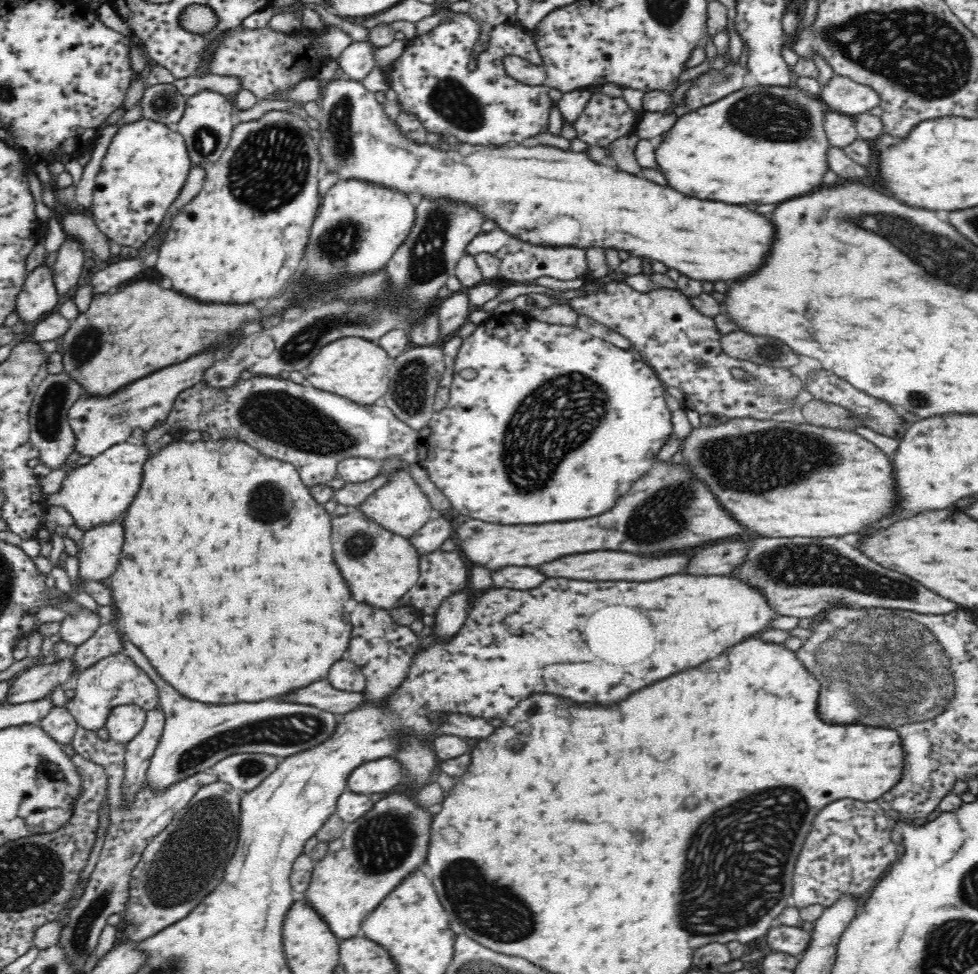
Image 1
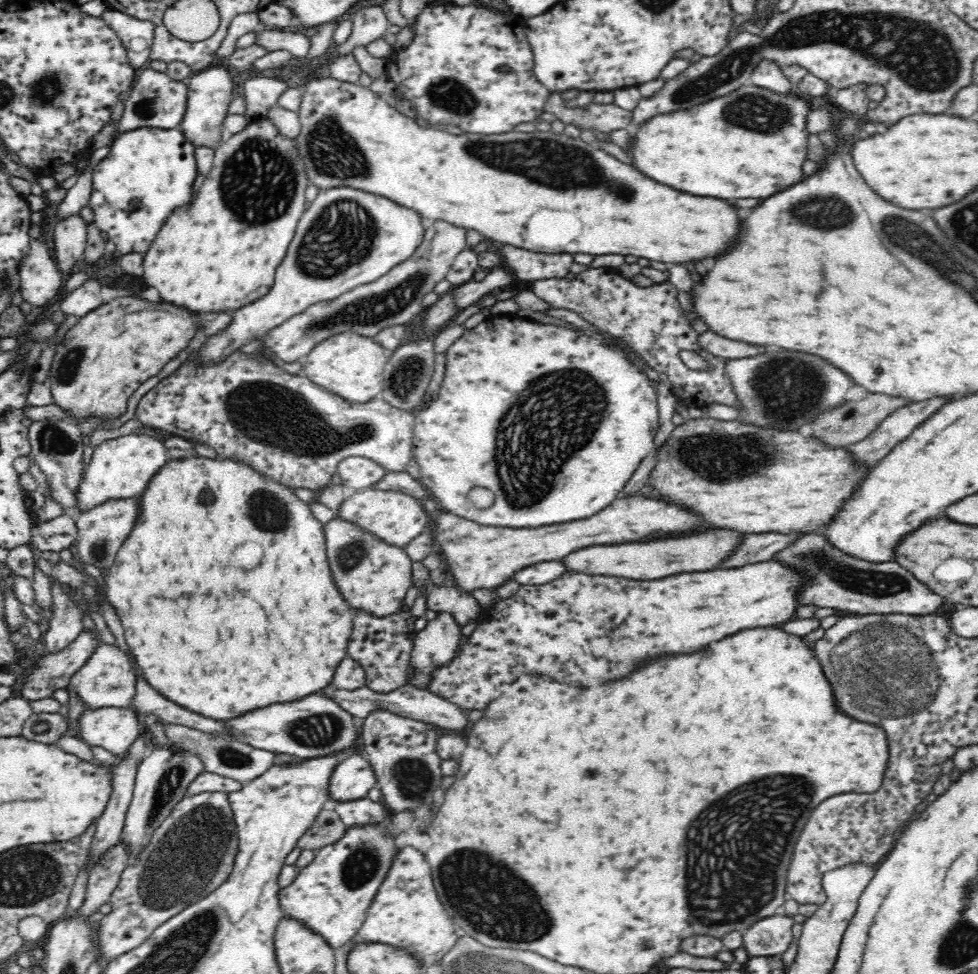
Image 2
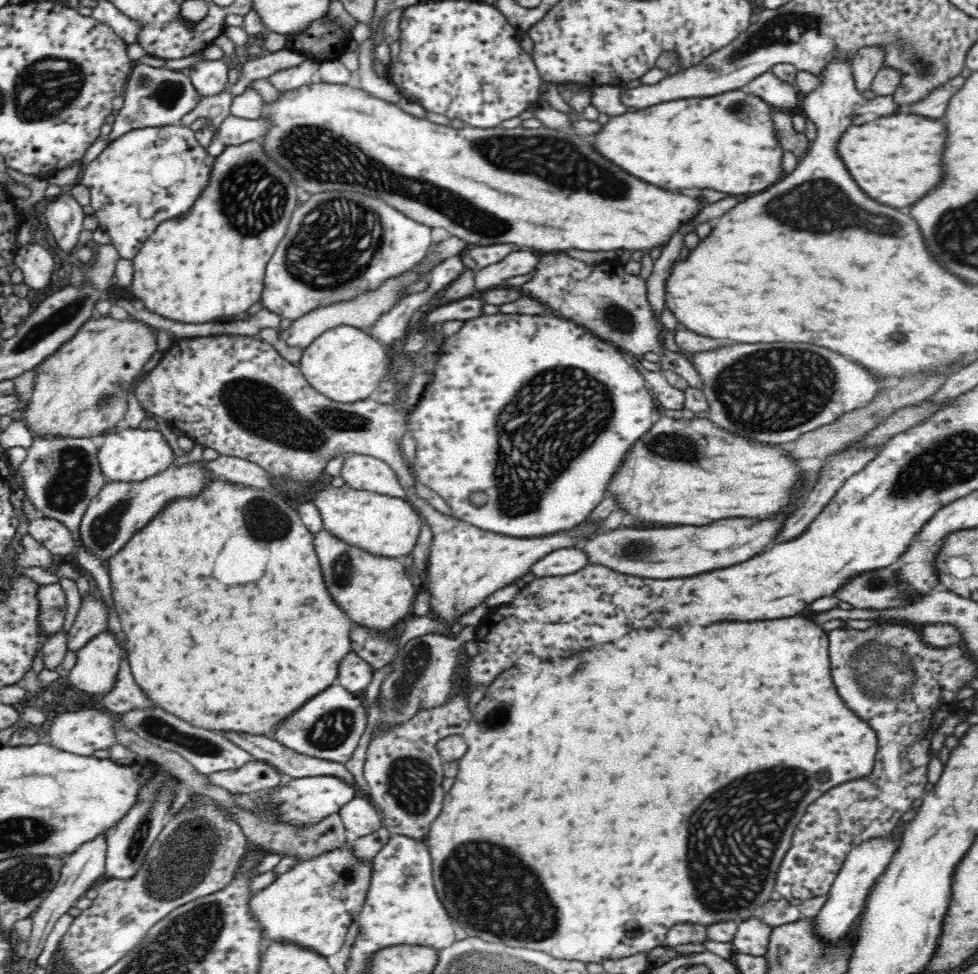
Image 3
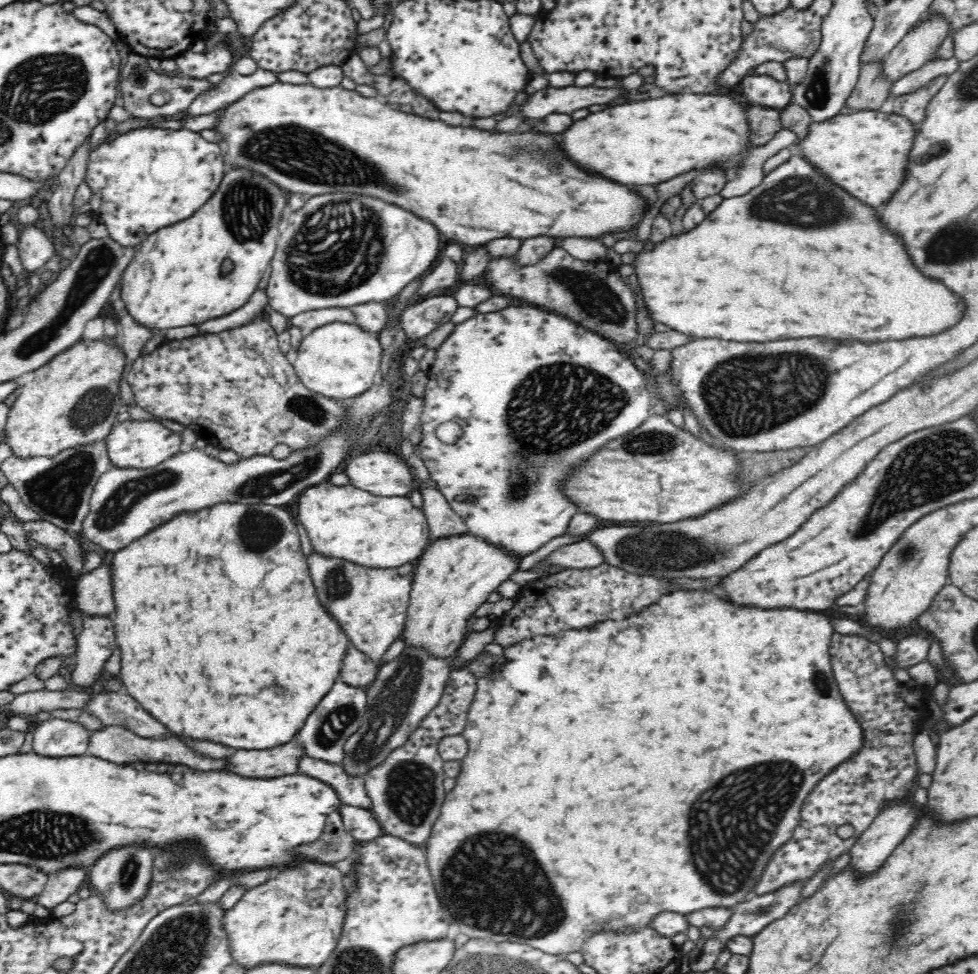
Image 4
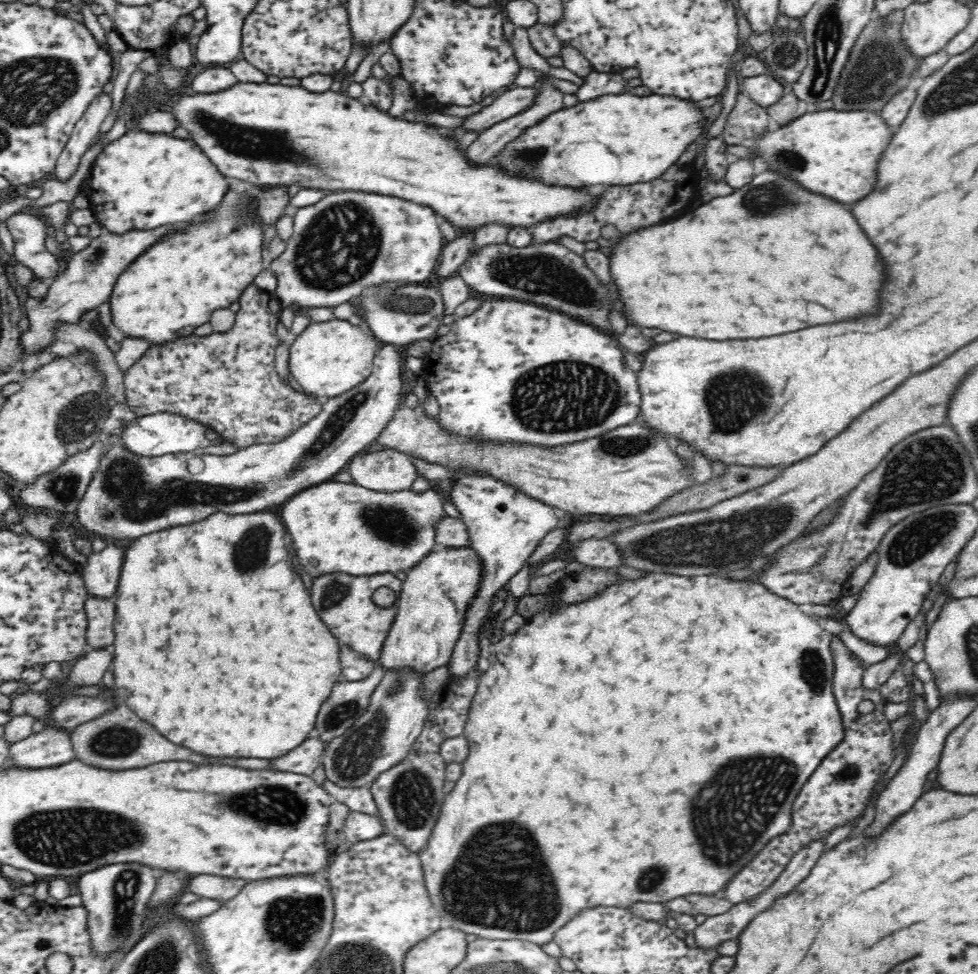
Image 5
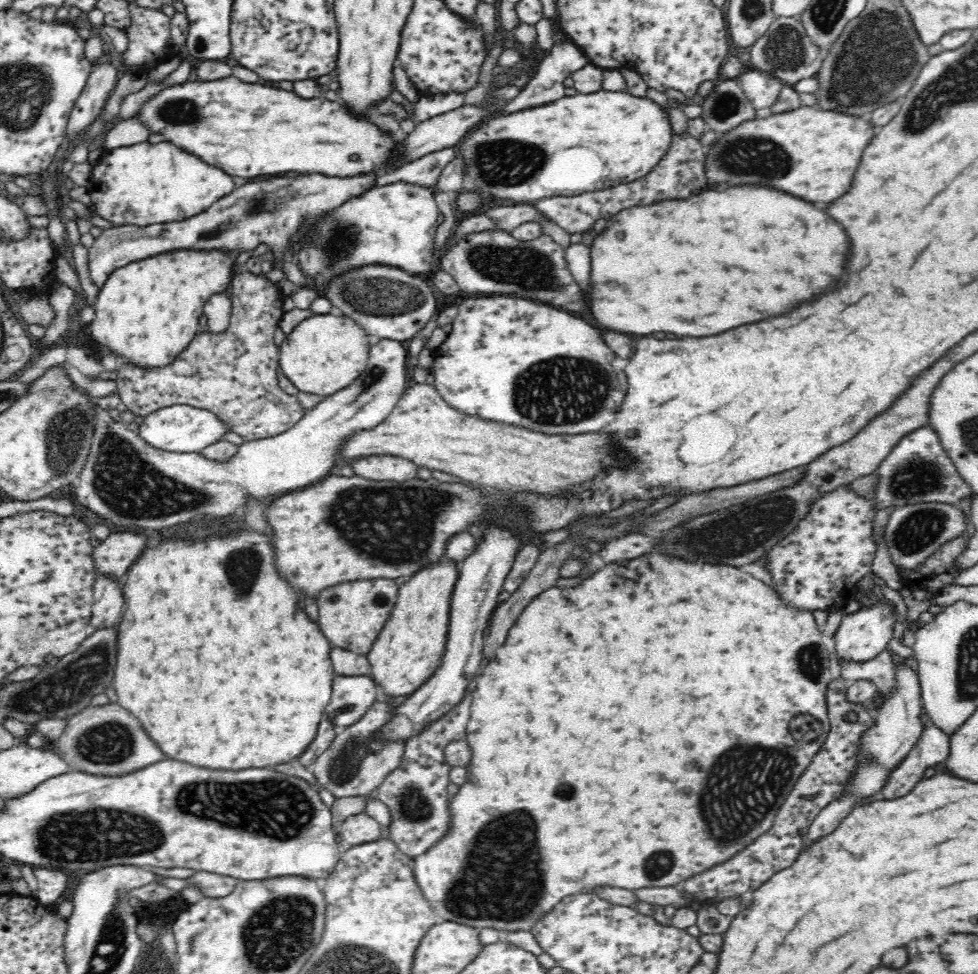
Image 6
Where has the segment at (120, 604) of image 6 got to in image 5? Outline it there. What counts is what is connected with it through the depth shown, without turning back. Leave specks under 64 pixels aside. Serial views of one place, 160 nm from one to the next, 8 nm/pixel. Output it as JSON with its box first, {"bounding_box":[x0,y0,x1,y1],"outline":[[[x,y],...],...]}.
{"bounding_box":[84,597,116,652],"outline":[[[89,597],[84,609],[88,621],[86,630],[87,646],[92,652],[112,650],[115,638],[113,621],[116,615],[114,600]]]}

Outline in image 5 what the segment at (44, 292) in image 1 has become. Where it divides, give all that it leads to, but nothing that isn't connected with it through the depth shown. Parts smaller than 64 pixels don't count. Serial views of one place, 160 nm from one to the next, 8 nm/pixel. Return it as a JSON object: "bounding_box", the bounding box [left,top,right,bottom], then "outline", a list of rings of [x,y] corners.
{"bounding_box":[8,211,60,281],"outline":[[[20,211],[8,218],[8,230],[14,239],[14,254],[38,278],[51,281],[60,272],[58,260],[46,249],[47,236],[51,234],[48,223],[32,211]]]}

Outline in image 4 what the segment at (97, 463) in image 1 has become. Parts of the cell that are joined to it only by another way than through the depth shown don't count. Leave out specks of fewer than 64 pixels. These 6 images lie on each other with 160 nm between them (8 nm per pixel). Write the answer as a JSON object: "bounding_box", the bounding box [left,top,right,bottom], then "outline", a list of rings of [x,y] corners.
{"bounding_box":[105,421,183,469],"outline":[[[129,421],[113,426],[105,439],[110,466],[120,469],[153,469],[178,453],[183,446],[181,434],[171,432],[160,421]]]}

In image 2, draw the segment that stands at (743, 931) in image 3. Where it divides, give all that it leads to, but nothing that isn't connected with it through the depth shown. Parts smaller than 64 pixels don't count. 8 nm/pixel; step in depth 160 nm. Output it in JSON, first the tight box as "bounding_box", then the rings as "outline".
{"bounding_box":[743,914,796,957],"outline":[[[776,914],[763,918],[746,929],[743,934],[744,948],[748,951],[750,957],[781,956],[786,952],[796,936],[793,932],[794,926],[796,926],[796,922],[785,915]]]}

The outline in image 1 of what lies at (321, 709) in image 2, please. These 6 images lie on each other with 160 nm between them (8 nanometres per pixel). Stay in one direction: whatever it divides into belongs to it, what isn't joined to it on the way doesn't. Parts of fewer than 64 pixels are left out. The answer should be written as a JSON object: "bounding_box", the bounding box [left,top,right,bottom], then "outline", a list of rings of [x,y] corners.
{"bounding_box":[147,679,337,790],"outline":[[[164,679],[155,682],[166,723],[147,770],[147,782],[156,790],[168,788],[188,776],[202,772],[226,757],[242,753],[287,756],[322,744],[334,732],[337,716],[314,706],[276,702],[240,704],[198,703],[186,698]]]}

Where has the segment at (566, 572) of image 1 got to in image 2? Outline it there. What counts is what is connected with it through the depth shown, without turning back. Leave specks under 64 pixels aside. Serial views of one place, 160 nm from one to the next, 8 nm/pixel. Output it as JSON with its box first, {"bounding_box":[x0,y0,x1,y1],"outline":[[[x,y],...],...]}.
{"bounding_box":[562,526,740,580],"outline":[[[712,526],[710,530],[682,536],[682,538],[666,538],[652,542],[634,542],[634,544],[616,544],[616,546],[592,546],[572,552],[562,560],[572,572],[586,572],[590,576],[622,576],[630,580],[658,580],[670,574],[680,572],[702,572],[716,568],[740,542],[740,534],[732,530],[722,530]]]}

